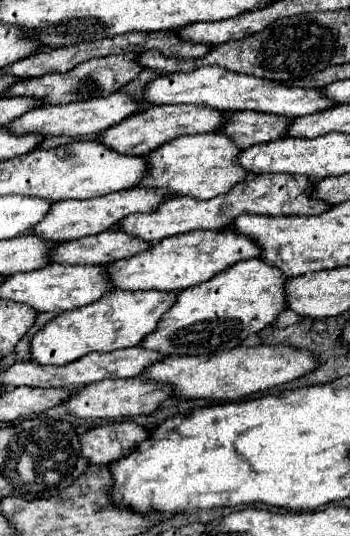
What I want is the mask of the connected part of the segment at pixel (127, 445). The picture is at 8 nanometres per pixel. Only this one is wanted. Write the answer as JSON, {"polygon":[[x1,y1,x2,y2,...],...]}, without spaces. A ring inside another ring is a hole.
{"polygon":[[116,421,110,425,100,425,86,431,82,441,82,455,90,463,112,463,120,457,130,455,150,433,134,421]]}

